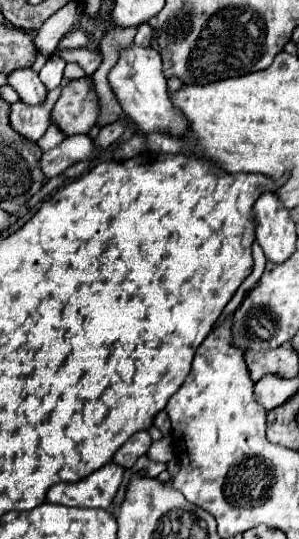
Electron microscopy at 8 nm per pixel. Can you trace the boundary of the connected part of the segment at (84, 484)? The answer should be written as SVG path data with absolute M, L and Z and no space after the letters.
M108 463L96 473L76 481L76 483L56 483L48 495L48 503L58 503L66 507L100 507L108 509L120 487L124 469L120 465Z

